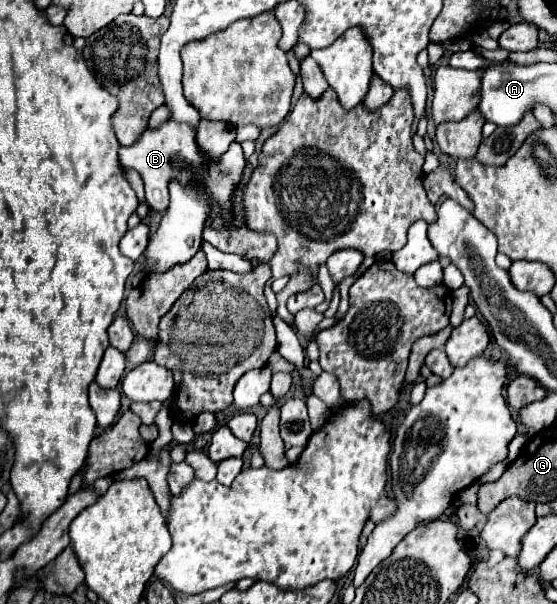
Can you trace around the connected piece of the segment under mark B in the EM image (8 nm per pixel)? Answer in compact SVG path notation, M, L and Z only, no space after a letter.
M168 120L158 128L146 126L146 130L140 134L140 140L136 140L136 144L132 144L130 148L120 148L122 166L134 168L142 176L146 188L146 202L152 210L164 212L168 208L168 182L172 178L178 178L182 182L192 182L192 180L200 180L206 174L202 172L206 164L200 162L204 158L200 158L202 154L198 150L194 134L196 134L194 128L190 128L188 124Z

